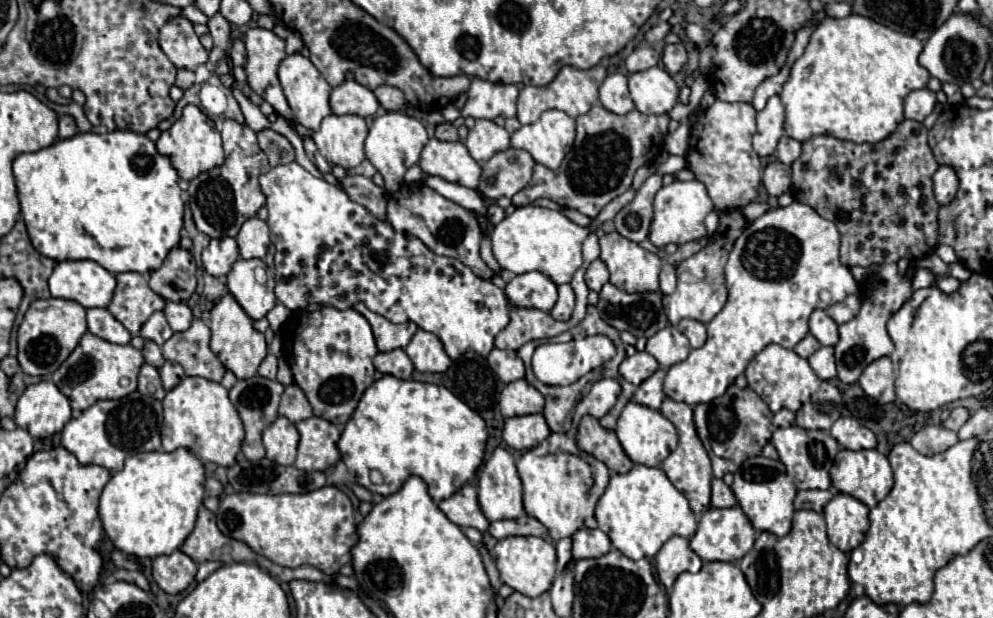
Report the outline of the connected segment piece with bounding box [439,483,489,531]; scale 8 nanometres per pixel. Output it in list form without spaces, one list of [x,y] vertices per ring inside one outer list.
[[[469,483],[463,485],[449,499],[443,499],[439,503],[439,509],[459,527],[475,527],[479,531],[487,531],[489,527],[489,521],[481,513],[477,503],[477,489]]]

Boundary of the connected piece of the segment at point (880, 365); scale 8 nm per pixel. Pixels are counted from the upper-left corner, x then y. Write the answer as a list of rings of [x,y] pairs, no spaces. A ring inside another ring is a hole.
[[[881,357],[877,361],[873,361],[871,365],[865,367],[859,385],[861,389],[875,399],[877,403],[893,403],[895,401],[895,373],[893,373],[893,365],[889,357]]]

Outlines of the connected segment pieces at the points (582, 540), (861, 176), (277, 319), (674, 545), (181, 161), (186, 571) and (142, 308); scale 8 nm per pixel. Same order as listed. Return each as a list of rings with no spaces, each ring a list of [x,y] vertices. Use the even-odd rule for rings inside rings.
[[[579,529],[573,533],[573,559],[595,559],[611,549],[609,537],[601,529]]]
[[[901,121],[893,135],[879,143],[851,143],[831,135],[819,135],[803,143],[801,157],[791,165],[793,187],[791,195],[805,205],[811,205],[823,219],[835,223],[841,233],[841,263],[851,265],[883,265],[899,259],[915,261],[929,255],[937,247],[937,211],[939,203],[933,195],[933,173],[937,161],[927,145],[927,129],[919,121]]]
[[[277,303],[277,305],[267,313],[267,319],[269,319],[269,323],[271,323],[271,329],[273,329],[275,333],[279,333],[279,329],[287,323],[289,315],[291,315],[291,311],[289,311],[285,305]]]
[[[671,537],[661,551],[655,555],[655,569],[657,569],[657,577],[659,581],[665,585],[667,593],[671,591],[675,579],[689,571],[689,573],[697,573],[701,569],[701,559],[695,551],[691,551],[689,541],[685,537]]]
[[[187,105],[183,109],[183,115],[179,121],[171,125],[171,129],[163,131],[159,141],[155,143],[157,151],[165,157],[169,157],[171,165],[179,173],[181,179],[195,179],[199,173],[223,165],[223,147],[221,147],[221,135],[215,129],[215,123],[195,105]]]
[[[183,551],[153,559],[153,579],[169,595],[185,591],[195,581],[195,575],[197,565]]]
[[[127,271],[117,275],[117,289],[107,309],[131,335],[139,335],[141,325],[163,307],[165,299],[147,285],[147,279],[141,273]]]

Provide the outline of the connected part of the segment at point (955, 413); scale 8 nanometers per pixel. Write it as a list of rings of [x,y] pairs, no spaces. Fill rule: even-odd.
[[[955,407],[949,415],[949,419],[943,423],[945,429],[951,429],[951,431],[959,431],[961,425],[970,418],[970,412],[965,407]]]

